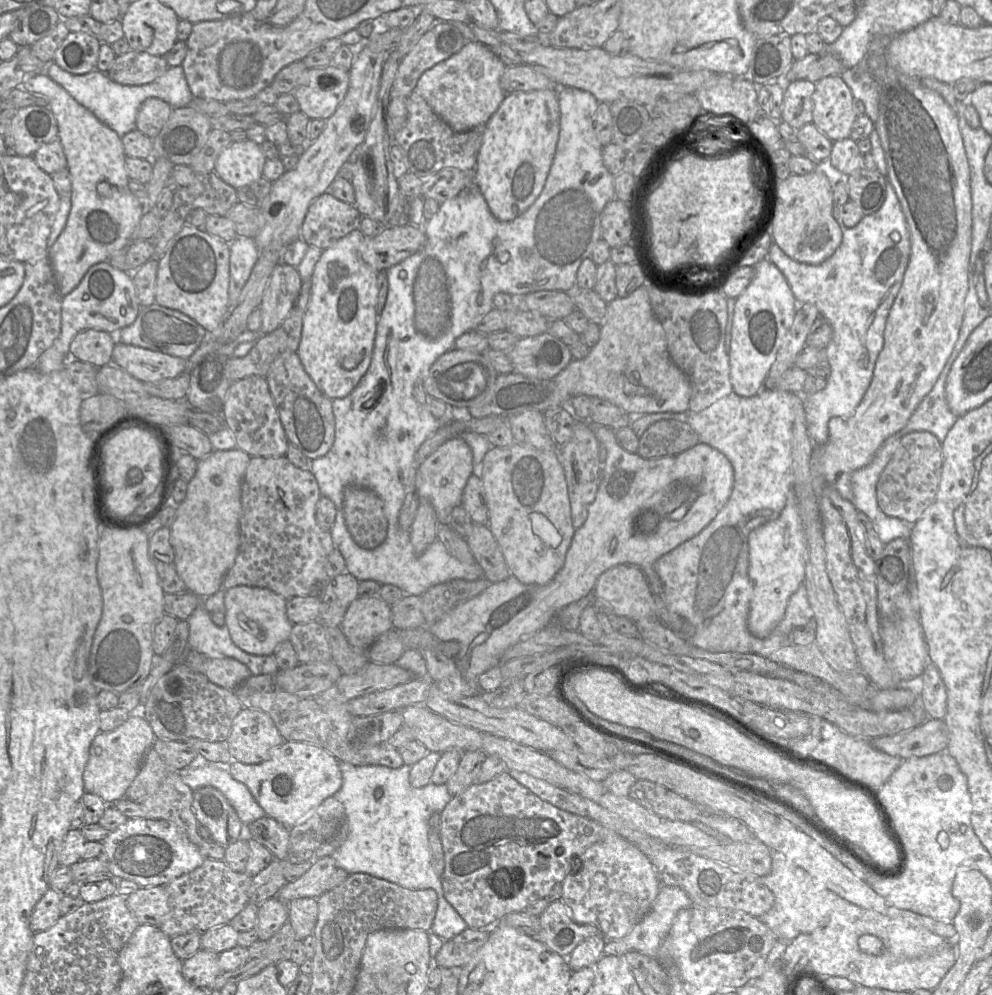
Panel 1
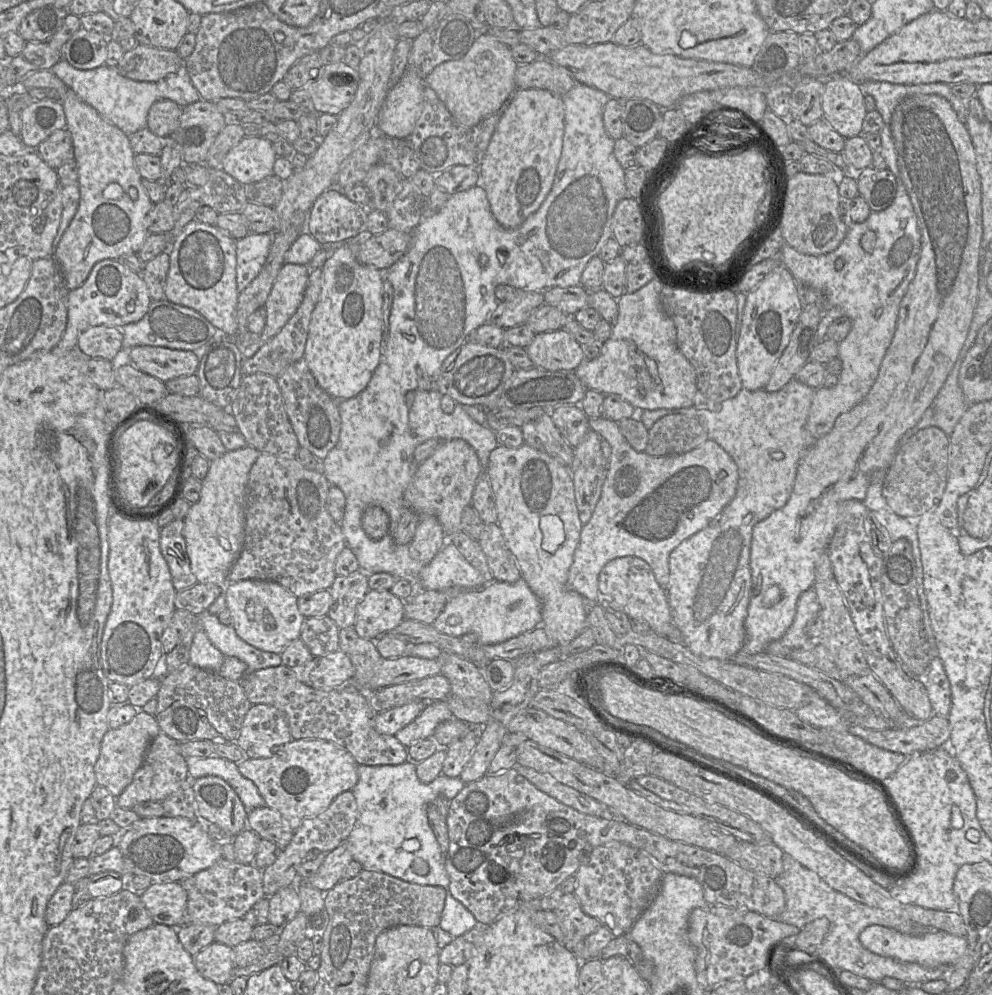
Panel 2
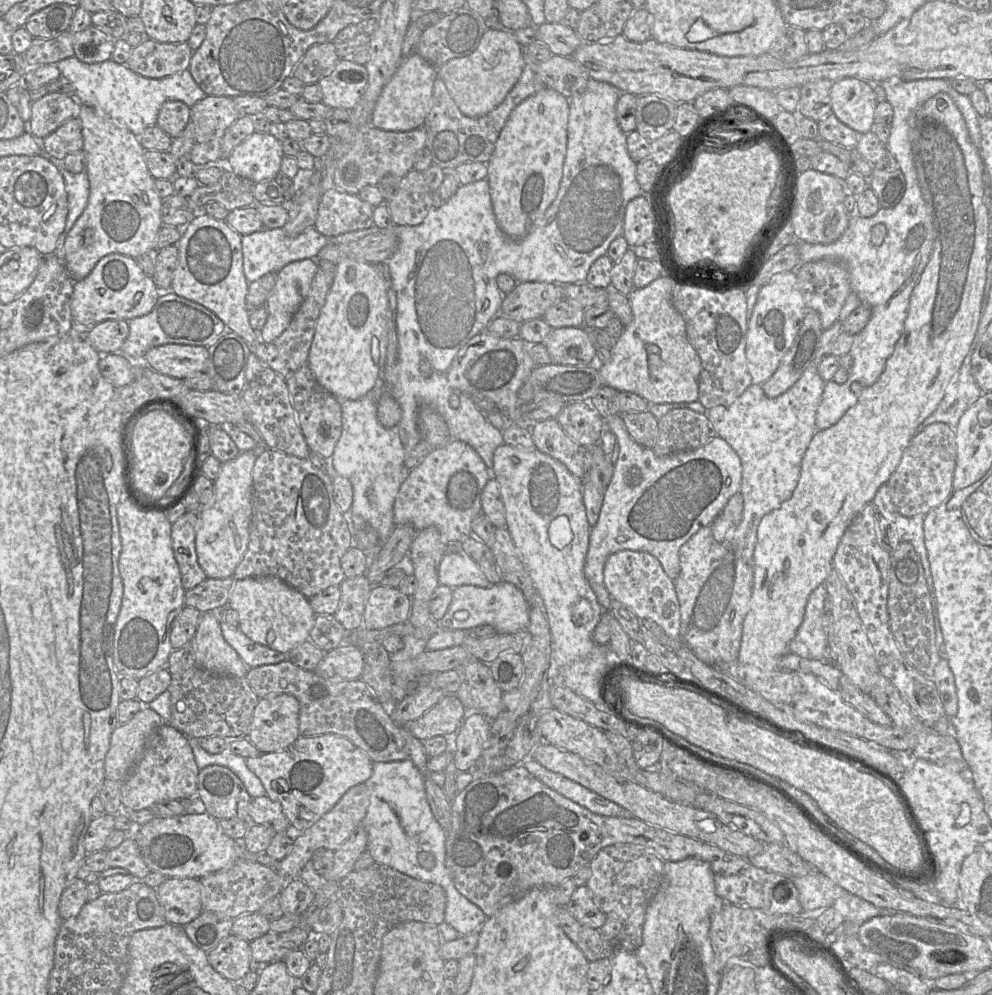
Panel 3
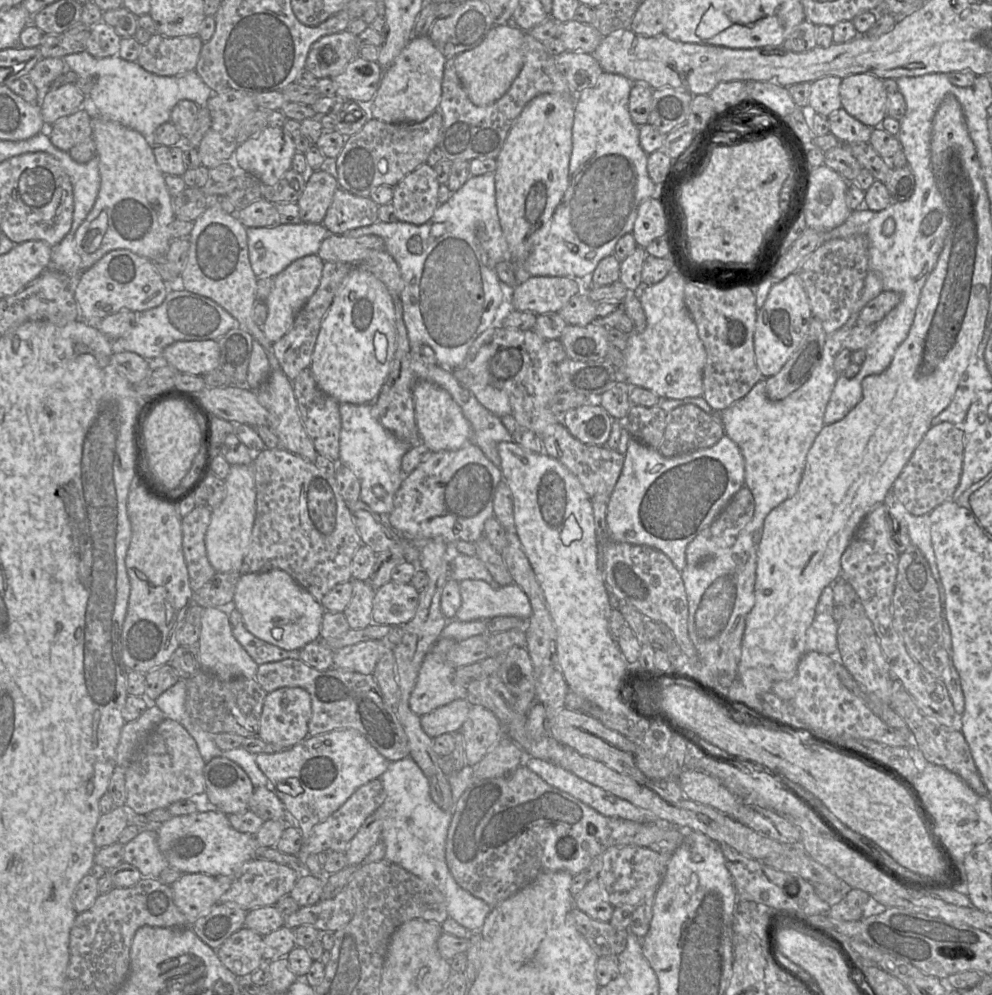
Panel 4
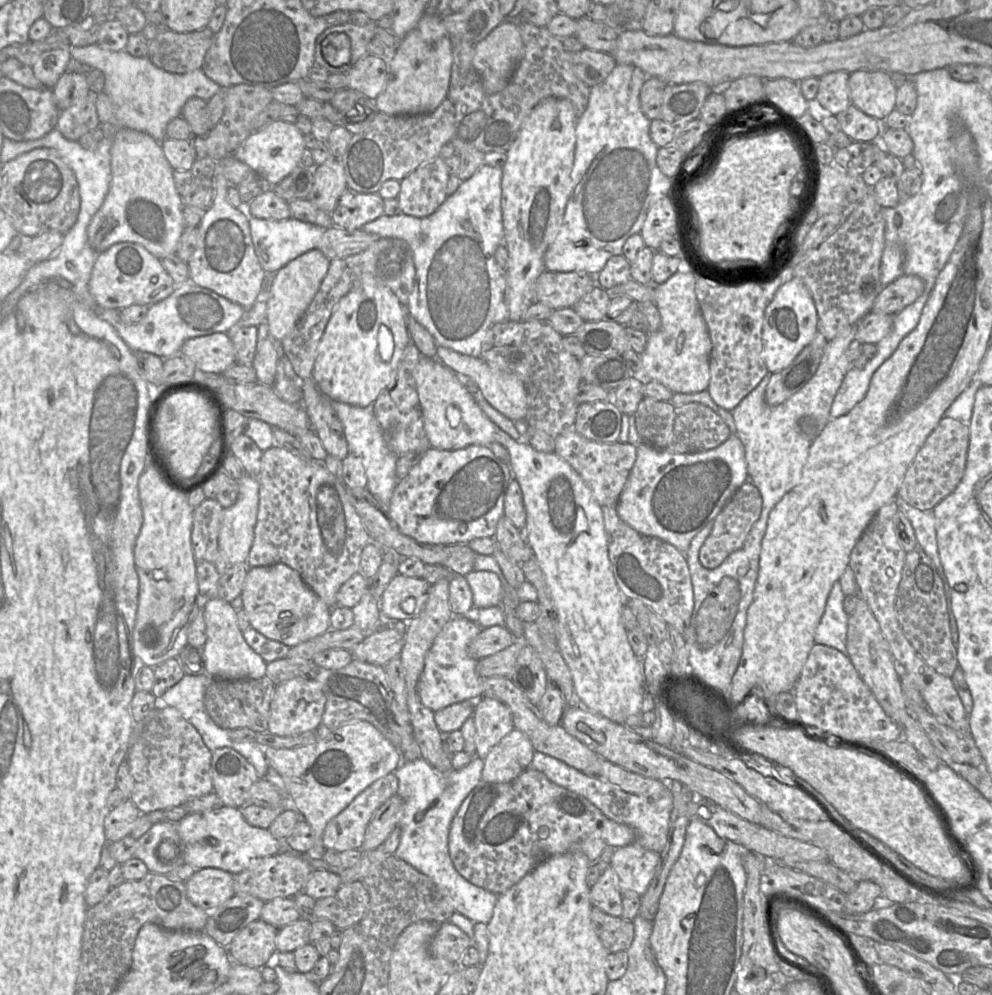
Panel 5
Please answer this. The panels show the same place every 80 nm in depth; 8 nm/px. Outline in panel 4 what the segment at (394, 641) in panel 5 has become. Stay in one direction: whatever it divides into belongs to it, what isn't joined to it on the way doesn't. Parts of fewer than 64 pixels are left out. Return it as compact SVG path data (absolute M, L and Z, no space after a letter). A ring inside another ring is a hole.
M386 639L368 640L337 649L334 651L333 668L340 668L361 674L372 674L379 658L384 654L386 649L394 649L394 647L389 646Z

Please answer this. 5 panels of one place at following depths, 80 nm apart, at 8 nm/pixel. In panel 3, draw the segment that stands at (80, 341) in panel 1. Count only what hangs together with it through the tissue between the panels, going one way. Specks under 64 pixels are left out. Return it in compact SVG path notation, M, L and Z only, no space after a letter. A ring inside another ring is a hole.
M106 320L90 328L86 341L101 355L120 352L129 334L126 320Z

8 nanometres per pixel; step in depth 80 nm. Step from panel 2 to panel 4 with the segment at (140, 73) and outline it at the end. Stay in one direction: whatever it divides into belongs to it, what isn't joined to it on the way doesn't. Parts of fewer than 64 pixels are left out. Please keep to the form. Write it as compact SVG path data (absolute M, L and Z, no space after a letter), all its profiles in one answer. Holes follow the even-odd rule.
M153 34L142 45L136 62L159 76L175 76L195 69L203 42L197 35L167 37Z

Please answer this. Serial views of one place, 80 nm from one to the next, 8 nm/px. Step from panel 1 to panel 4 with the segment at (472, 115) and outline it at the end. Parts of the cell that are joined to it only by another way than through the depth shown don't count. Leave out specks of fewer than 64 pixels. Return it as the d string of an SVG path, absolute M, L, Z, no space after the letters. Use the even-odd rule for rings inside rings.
M493 26L477 47L454 57L453 66L473 104L487 106L508 91L523 66L524 36L517 26Z

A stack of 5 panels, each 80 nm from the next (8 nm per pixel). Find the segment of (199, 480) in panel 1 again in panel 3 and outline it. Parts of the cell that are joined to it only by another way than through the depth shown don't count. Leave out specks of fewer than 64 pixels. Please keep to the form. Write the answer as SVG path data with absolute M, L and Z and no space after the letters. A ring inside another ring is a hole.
M258 446L252 451L240 452L234 459L221 463L219 474L213 480L212 504L197 511L195 550L206 578L231 577L247 549L252 514L252 469L260 449Z

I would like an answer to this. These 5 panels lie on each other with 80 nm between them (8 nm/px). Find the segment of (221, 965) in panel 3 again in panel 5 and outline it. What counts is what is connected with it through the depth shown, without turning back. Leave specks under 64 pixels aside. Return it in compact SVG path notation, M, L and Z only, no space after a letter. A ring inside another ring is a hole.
M261 919L250 922L226 947L232 962L261 968L276 952L275 937L278 928Z

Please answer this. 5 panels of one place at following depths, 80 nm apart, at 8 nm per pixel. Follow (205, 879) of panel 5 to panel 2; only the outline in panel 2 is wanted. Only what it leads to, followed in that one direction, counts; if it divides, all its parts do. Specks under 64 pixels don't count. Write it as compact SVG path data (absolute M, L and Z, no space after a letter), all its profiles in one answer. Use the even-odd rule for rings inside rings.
M178 881L151 884L140 894L154 924L180 927L184 922L187 893Z

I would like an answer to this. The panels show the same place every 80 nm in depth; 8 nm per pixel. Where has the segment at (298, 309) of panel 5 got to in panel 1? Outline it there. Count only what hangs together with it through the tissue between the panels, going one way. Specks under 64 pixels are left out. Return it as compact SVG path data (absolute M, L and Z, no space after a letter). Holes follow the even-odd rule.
M279 263L272 271L259 309L262 315L261 333L276 330L295 306L302 288L296 267Z

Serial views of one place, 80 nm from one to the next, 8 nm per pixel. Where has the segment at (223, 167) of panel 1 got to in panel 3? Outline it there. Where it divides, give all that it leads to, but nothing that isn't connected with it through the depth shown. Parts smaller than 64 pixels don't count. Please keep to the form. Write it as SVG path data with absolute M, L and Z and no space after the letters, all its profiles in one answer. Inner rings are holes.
M254 132L231 151L227 163L232 173L256 184L280 173L283 157L280 140L269 133Z

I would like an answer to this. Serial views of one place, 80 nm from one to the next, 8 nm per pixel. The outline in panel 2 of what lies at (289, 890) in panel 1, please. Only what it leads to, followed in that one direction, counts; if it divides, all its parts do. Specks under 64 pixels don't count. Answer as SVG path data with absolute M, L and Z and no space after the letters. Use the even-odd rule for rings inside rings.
M342 843L331 852L327 852L317 872L307 879L307 883L316 889L327 892L342 879L346 867L353 861L346 843Z

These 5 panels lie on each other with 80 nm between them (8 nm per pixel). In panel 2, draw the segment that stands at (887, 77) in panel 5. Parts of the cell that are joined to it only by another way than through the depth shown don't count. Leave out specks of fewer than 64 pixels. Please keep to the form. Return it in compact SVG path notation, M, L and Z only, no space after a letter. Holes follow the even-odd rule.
M845 75L831 76L824 82L822 119L846 139L862 133L863 121L868 113L859 83Z

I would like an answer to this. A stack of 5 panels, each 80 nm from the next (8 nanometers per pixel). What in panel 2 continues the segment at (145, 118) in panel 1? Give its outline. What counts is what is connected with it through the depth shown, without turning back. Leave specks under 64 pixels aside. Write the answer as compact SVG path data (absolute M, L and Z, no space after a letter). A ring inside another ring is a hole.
M159 100L152 104L147 114L147 126L158 137L169 137L178 127L182 107L171 100Z

